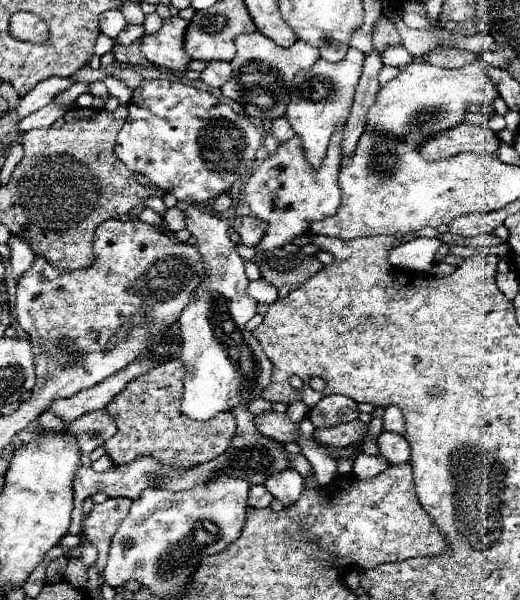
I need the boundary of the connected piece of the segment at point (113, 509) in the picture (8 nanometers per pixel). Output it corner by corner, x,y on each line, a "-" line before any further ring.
125,497
107,499
105,503
95,505
93,511
83,519
85,535
97,547
97,551
99,551
99,557
97,557
97,563
95,563
95,567
99,569
99,573
107,565
109,543
111,543
111,539
113,539
115,529
119,527
119,523
127,517
127,511
129,511
131,503
133,501
125,499

